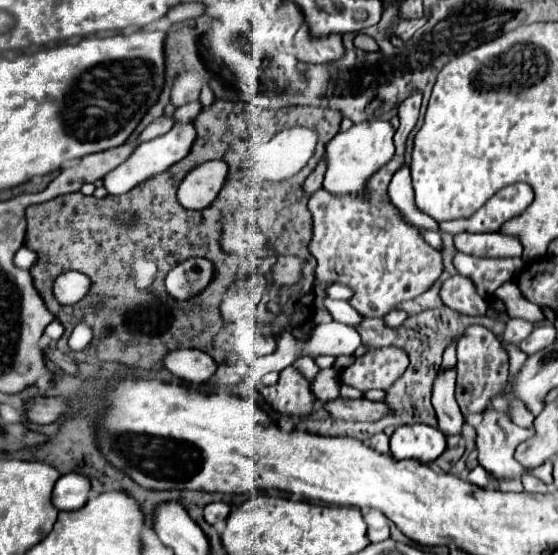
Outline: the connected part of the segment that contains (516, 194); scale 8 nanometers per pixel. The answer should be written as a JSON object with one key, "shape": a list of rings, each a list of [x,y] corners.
{"shape":[[[515,183],[503,187],[483,209],[479,209],[469,219],[445,221],[439,224],[439,229],[452,235],[464,231],[470,233],[495,233],[501,225],[513,217],[519,217],[533,201],[533,189],[527,183]]]}

